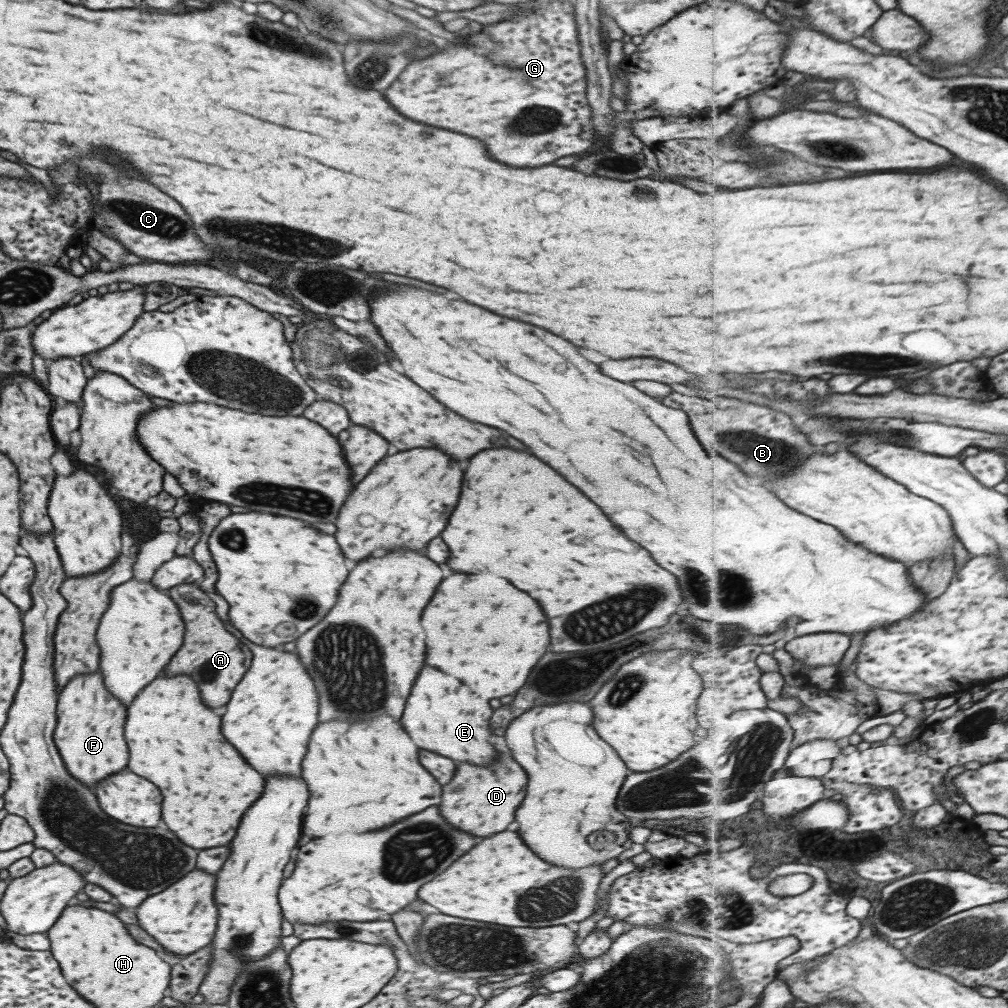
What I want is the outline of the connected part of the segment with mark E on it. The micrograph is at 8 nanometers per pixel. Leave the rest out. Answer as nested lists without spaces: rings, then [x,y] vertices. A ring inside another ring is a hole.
[[[425,664],[423,672],[417,674],[417,680],[413,682],[413,690],[407,696],[409,710],[403,710],[401,726],[423,750],[447,756],[457,762],[471,762],[478,767],[492,763],[498,752],[487,742],[487,736],[491,736],[487,726],[491,708],[485,700],[473,696],[465,688],[451,688],[451,684],[449,688],[441,688],[441,682],[447,682],[447,678],[437,668]]]

